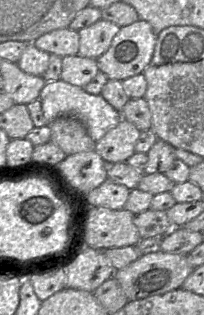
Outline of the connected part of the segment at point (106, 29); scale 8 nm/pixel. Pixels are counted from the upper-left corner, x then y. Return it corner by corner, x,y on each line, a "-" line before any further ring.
100,19
89,27
79,30
78,55
97,59
108,50
119,28
114,23

